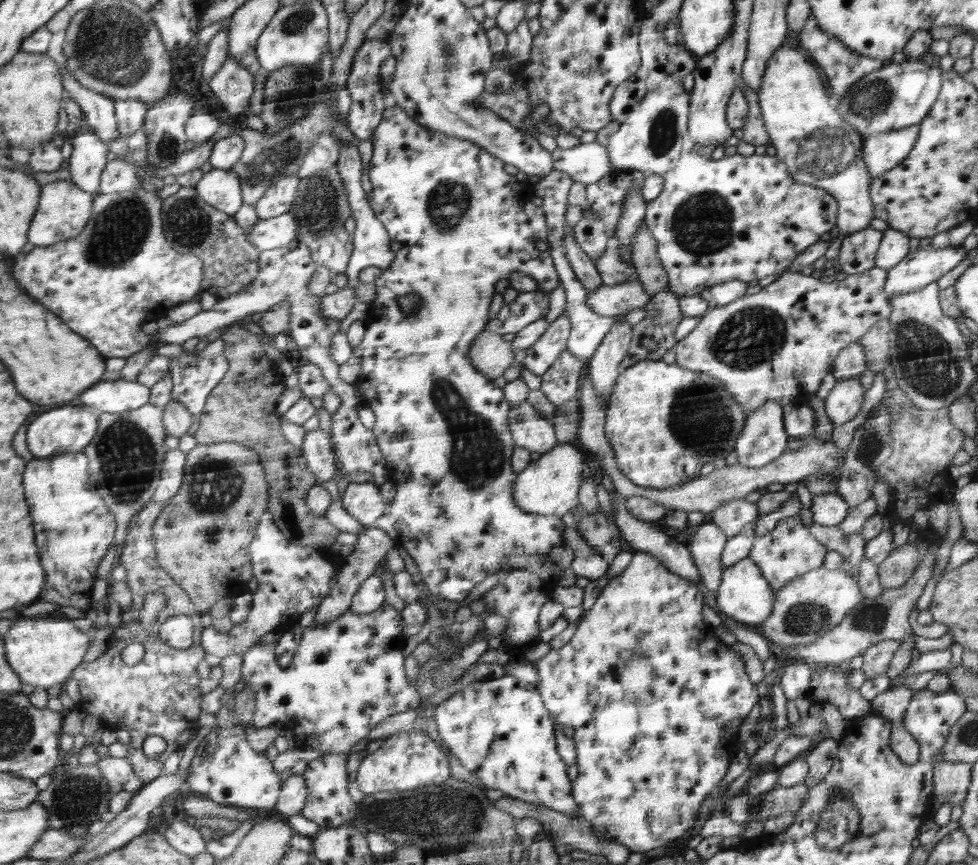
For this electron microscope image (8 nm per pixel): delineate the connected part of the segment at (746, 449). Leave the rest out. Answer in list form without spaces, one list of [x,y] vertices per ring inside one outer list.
[[[773,401],[751,413],[749,422],[737,439],[738,463],[761,468],[774,463],[788,450],[783,408]]]

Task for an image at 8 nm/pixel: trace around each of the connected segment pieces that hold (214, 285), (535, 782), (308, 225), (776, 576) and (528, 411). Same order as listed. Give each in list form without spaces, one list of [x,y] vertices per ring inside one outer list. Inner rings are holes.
[[[182,187],[177,194],[167,198],[164,206],[164,230],[169,242],[181,257],[195,257],[205,262],[206,278],[204,292],[212,292],[219,299],[230,298],[232,294],[244,292],[250,282],[258,276],[260,250],[250,244],[246,229],[240,225],[235,216],[207,204],[200,196],[197,187]]]
[[[514,676],[486,678],[466,685],[457,696],[444,700],[434,710],[438,734],[460,764],[468,769],[487,789],[495,788],[515,799],[555,810],[568,816],[579,816],[580,807],[573,797],[573,781],[566,773],[567,764],[556,751],[554,719],[534,684]]]
[[[336,163],[326,172],[314,173],[301,179],[300,189],[289,212],[294,215],[297,240],[313,250],[314,262],[328,267],[334,275],[346,272],[353,254],[353,234],[346,231],[344,222],[352,215],[352,205]]]
[[[797,513],[780,520],[779,524],[766,536],[756,537],[748,557],[753,559],[768,579],[768,584],[776,592],[796,577],[802,576],[823,566],[823,560],[829,548],[814,538]]]
[[[528,402],[510,405],[508,423],[516,447],[526,448],[530,453],[544,455],[558,444],[552,421],[545,419]]]

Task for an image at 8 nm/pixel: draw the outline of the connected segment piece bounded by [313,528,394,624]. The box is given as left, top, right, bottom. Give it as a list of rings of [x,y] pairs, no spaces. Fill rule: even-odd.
[[[365,528],[364,532],[359,535],[358,543],[354,552],[345,558],[342,572],[338,574],[336,584],[332,586],[330,594],[324,597],[324,600],[318,605],[318,611],[314,617],[313,624],[328,624],[330,620],[342,616],[352,602],[354,593],[360,588],[362,581],[370,575],[376,574],[377,566],[385,559],[385,556],[391,548],[394,547],[394,542],[388,537],[384,530],[378,528]]]

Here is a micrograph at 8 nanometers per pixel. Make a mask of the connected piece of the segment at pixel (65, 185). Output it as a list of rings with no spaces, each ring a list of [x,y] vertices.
[[[58,181],[43,187],[41,208],[32,220],[30,242],[36,247],[57,245],[79,237],[94,216],[96,196],[82,190],[74,181]]]

